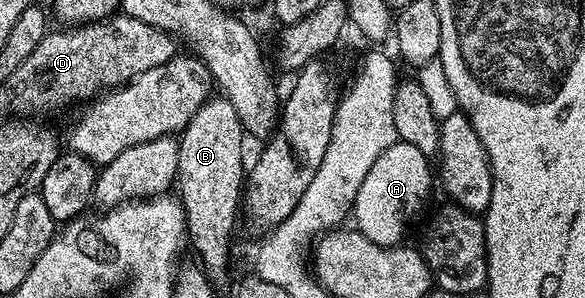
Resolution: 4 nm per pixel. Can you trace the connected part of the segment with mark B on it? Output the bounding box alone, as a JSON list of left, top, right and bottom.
[177,97,245,281]

